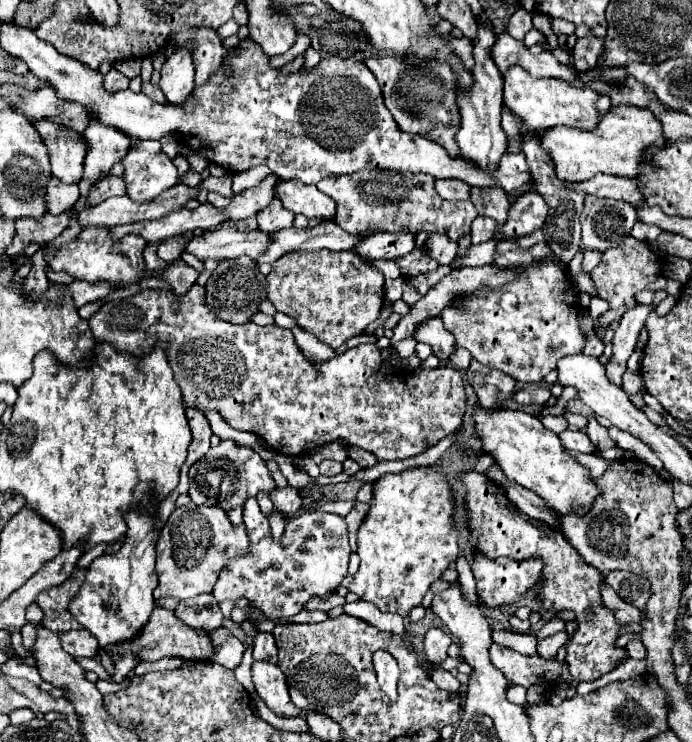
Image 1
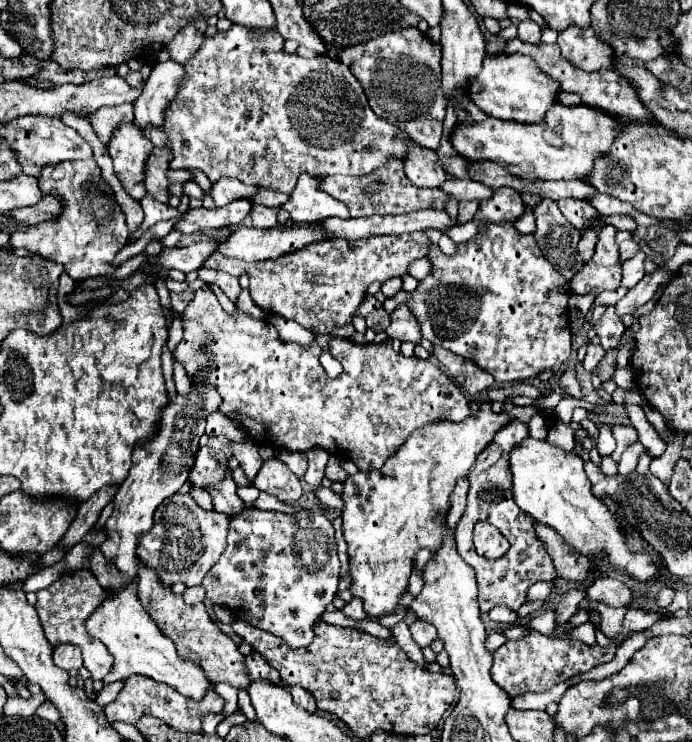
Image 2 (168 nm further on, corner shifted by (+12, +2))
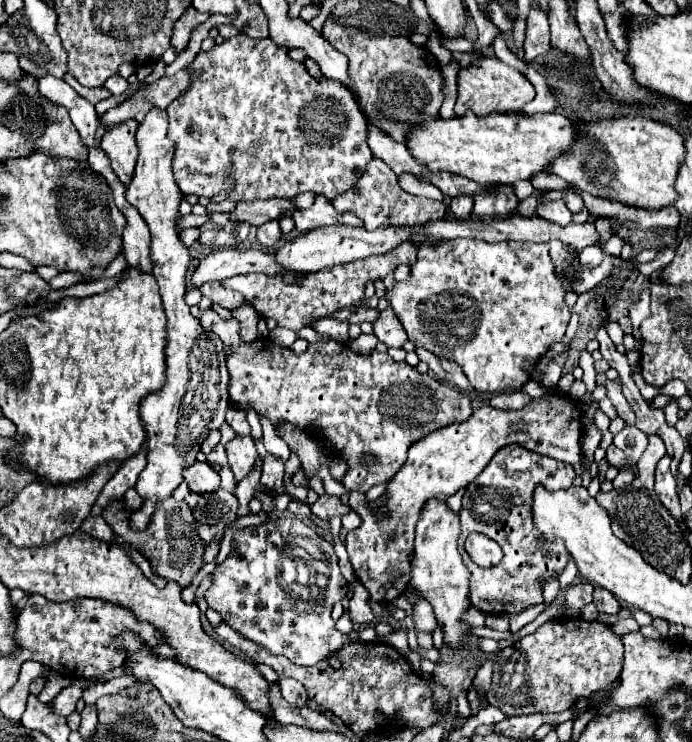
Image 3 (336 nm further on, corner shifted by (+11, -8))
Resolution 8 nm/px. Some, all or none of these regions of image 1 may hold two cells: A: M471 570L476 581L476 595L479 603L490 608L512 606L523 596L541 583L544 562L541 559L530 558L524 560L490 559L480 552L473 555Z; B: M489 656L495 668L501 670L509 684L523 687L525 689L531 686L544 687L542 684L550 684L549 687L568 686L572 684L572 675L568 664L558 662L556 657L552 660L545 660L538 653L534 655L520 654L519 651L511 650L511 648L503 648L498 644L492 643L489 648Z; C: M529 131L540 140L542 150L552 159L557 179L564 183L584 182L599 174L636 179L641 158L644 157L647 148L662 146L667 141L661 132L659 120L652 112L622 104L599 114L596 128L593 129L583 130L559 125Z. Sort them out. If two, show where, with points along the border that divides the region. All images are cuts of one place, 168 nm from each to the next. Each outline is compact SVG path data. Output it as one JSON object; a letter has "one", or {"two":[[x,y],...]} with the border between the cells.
{"A":"one","B":"one","C":"one"}

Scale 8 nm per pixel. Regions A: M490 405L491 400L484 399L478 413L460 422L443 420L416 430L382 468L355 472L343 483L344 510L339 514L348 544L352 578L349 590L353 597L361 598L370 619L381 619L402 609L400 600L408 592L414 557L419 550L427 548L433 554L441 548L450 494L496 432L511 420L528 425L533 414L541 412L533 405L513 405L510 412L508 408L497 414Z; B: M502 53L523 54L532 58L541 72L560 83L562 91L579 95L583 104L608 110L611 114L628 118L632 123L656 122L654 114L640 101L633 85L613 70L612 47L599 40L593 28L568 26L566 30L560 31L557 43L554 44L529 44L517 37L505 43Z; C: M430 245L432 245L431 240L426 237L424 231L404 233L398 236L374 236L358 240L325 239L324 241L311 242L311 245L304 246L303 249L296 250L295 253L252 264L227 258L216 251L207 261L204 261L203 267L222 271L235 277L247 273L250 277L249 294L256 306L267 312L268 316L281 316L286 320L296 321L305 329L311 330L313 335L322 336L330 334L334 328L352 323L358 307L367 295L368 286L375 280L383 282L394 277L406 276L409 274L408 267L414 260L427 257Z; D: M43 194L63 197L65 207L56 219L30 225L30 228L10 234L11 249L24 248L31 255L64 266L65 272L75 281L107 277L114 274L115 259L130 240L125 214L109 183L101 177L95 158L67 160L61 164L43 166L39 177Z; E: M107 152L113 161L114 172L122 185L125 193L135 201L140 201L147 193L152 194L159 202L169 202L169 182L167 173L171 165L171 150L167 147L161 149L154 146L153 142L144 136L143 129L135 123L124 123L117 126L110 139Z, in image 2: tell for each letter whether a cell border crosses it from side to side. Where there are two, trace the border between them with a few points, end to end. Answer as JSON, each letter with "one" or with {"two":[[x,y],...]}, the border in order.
{"A":"one","B":{"two":[[557,43],[559,53],[568,62],[585,71],[591,72],[602,68],[612,69]]},"C":"one","D":"one","E":{"two":[[154,146],[148,154],[144,171],[143,185],[147,192]]}}

